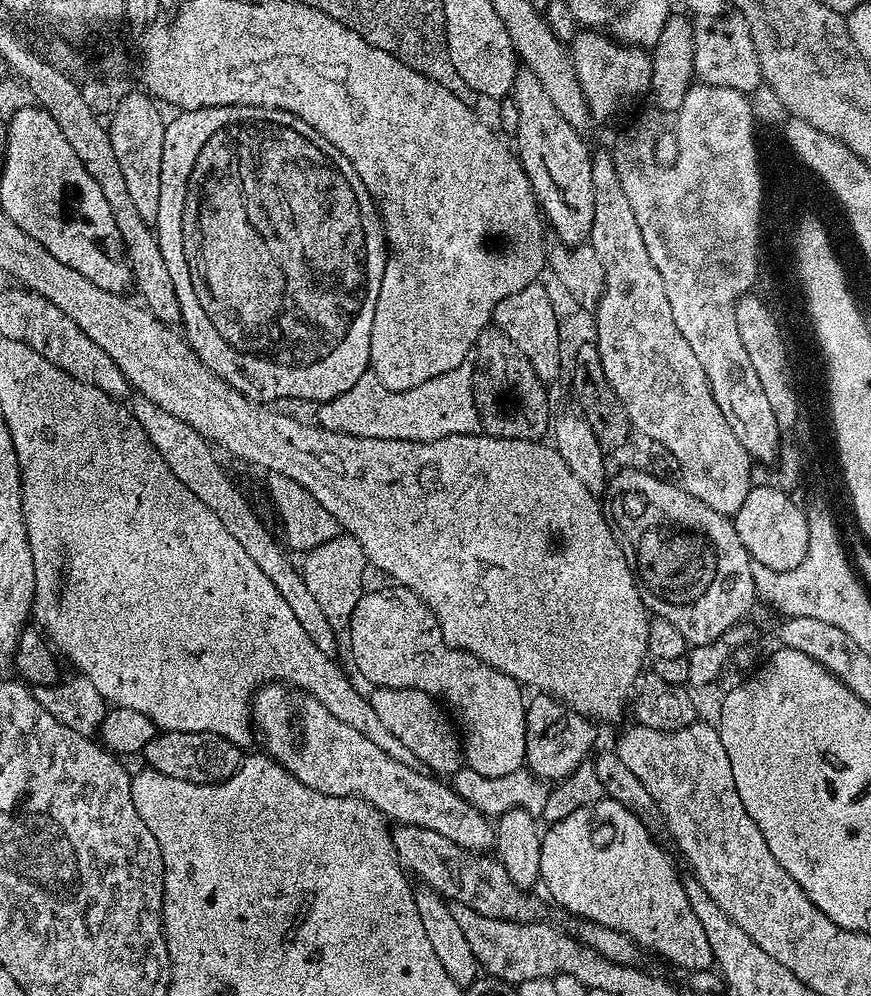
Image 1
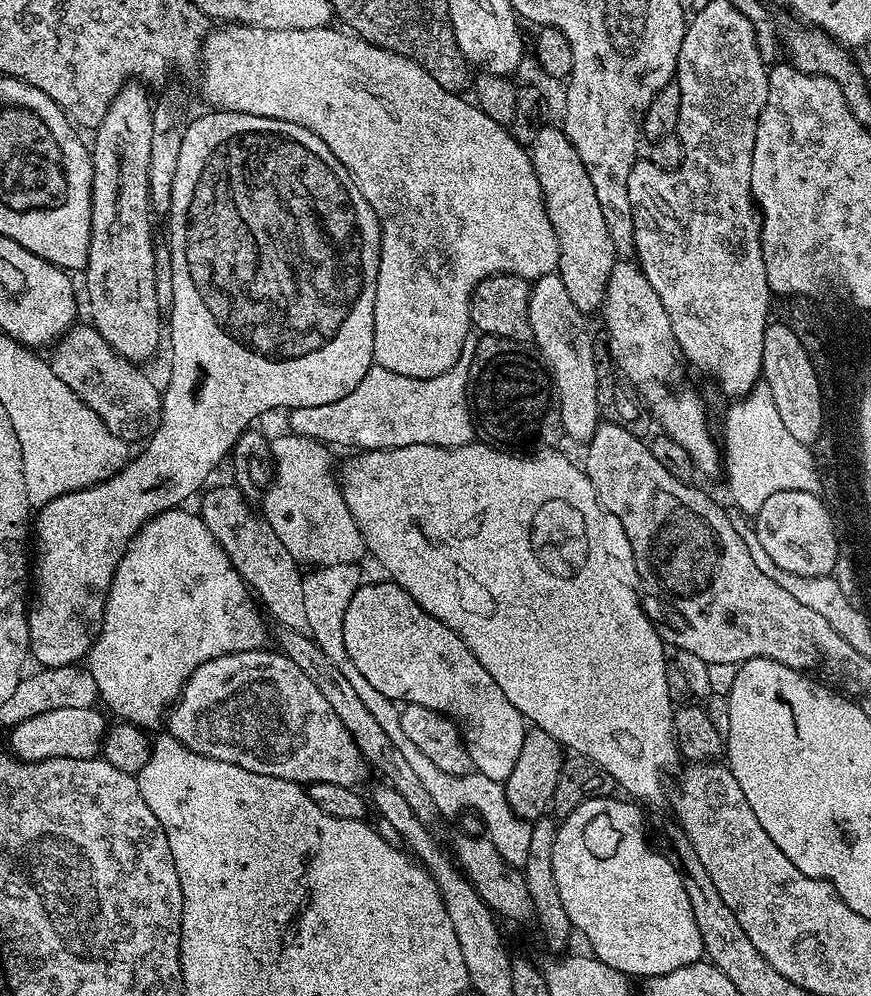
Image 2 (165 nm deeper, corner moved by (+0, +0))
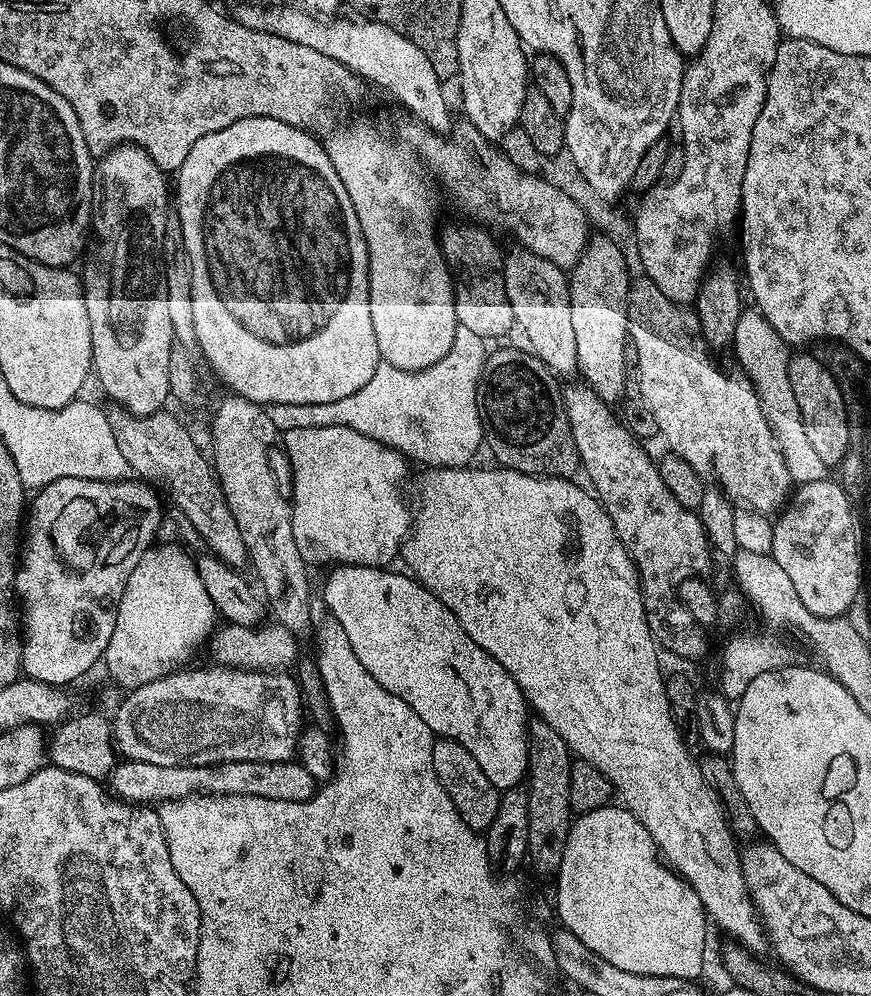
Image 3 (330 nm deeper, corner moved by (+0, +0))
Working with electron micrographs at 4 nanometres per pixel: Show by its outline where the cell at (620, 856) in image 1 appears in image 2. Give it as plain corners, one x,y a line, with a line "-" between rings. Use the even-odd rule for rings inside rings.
599,796
587,800
559,821
553,866
562,905
573,929
588,939
591,955
607,966
631,978
670,974
670,970
690,966
702,959
702,934
698,934
698,922
694,922
694,910
690,910
690,898
686,898
686,886
679,868
663,851
655,852
648,845
644,837
644,816
636,809
639,807
627,799
616,799

